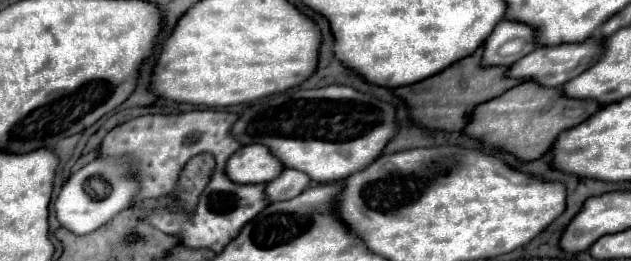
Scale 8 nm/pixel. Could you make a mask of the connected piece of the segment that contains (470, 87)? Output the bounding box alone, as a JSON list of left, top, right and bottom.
[398,44,524,132]

